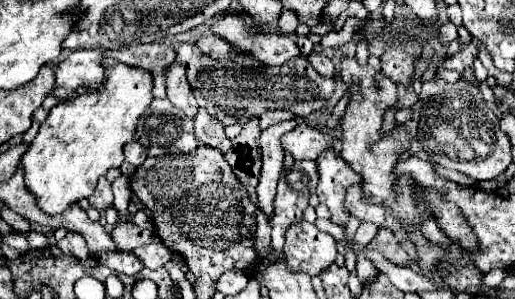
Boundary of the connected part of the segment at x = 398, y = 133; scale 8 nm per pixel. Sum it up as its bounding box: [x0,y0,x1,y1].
[339,56,443,270]

